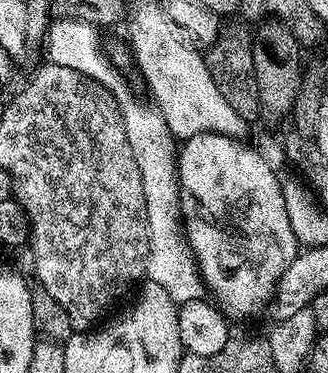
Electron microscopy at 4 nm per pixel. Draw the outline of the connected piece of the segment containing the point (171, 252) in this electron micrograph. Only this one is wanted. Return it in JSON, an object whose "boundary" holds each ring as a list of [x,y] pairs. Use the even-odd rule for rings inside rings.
{"boundary":[[[55,18],[48,27],[48,34],[44,38],[44,46],[48,51],[49,62],[65,65],[90,77],[98,84],[102,84],[115,98],[119,106],[120,116],[126,125],[127,141],[133,150],[134,161],[137,162],[139,173],[142,175],[142,187],[146,200],[146,217],[148,225],[148,252],[145,278],[156,285],[161,285],[170,299],[177,306],[190,301],[205,298],[206,288],[204,280],[199,274],[199,268],[192,258],[187,240],[179,232],[163,233],[164,225],[168,224],[169,217],[178,209],[179,182],[178,161],[173,138],[170,136],[165,118],[156,110],[153,104],[148,104],[134,93],[131,85],[123,73],[110,61],[104,53],[100,43],[98,30],[93,24],[84,20]]]}

